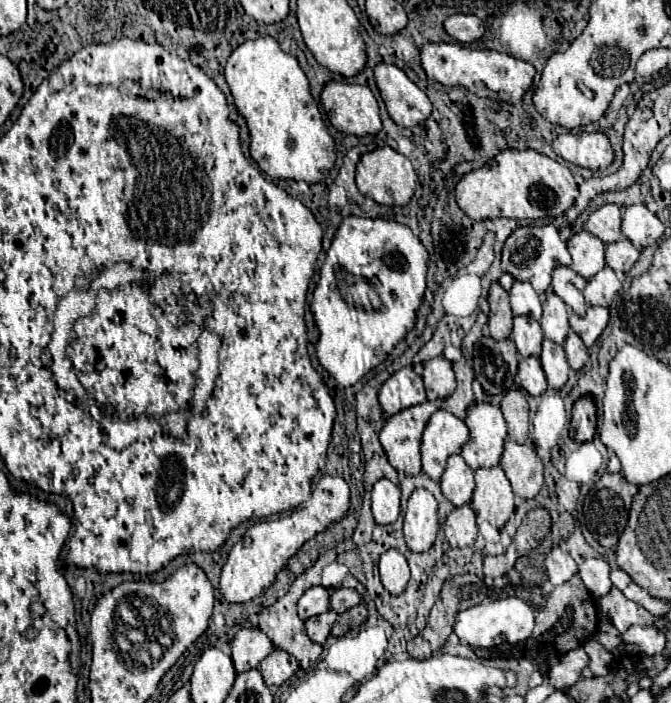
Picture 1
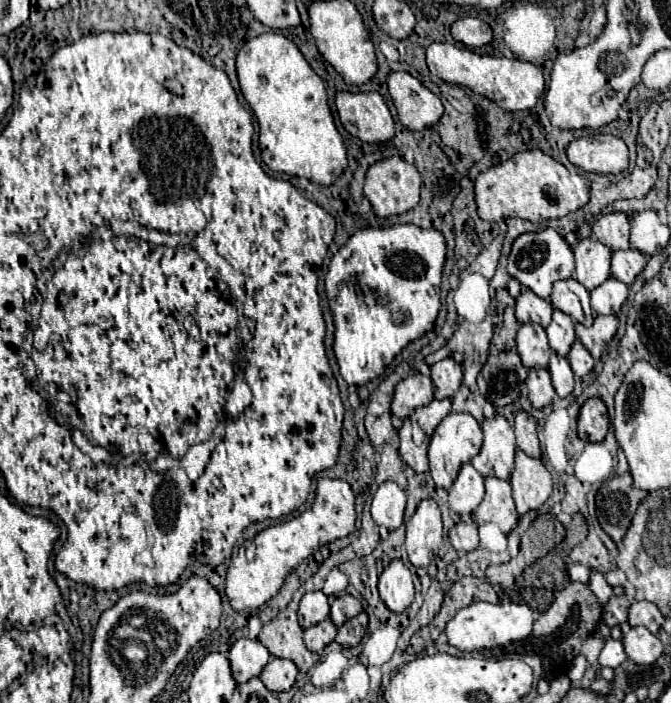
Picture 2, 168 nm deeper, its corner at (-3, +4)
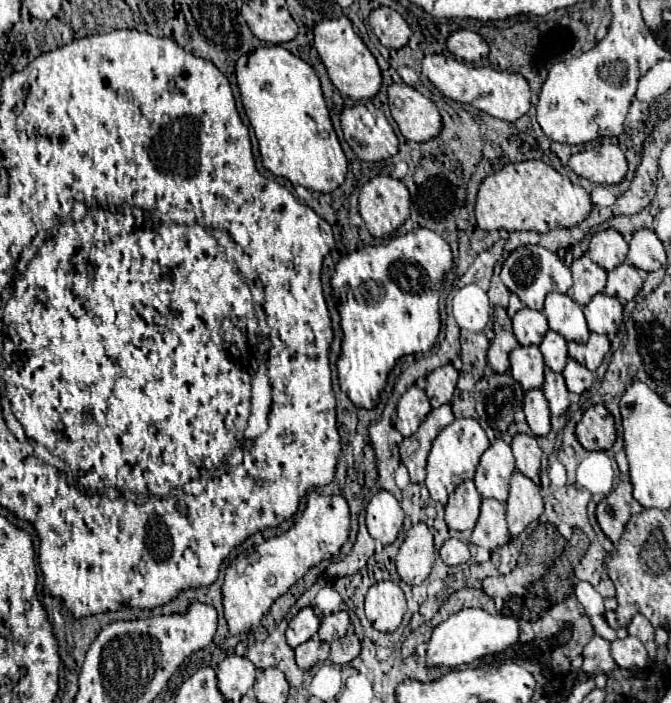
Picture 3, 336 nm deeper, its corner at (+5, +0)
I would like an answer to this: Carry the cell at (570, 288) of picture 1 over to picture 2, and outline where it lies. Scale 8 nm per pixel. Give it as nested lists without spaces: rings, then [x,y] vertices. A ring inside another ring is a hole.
[[[559,279],[553,283],[553,307],[565,311],[573,321],[591,325],[593,309],[589,305],[589,291],[577,279]]]

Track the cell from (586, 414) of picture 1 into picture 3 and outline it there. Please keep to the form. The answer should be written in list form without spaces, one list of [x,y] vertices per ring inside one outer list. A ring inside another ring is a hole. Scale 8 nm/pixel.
[[[593,405],[577,425],[577,439],[587,451],[607,451],[617,439],[615,419],[605,405]]]

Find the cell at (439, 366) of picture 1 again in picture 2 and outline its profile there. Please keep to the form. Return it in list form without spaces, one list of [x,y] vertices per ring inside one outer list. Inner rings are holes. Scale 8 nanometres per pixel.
[[[445,357],[439,363],[431,365],[431,381],[435,399],[453,397],[463,381],[463,369],[453,357]]]

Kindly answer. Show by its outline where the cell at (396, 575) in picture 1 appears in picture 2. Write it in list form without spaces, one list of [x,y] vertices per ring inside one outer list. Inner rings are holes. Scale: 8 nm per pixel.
[[[393,559],[379,575],[379,595],[391,611],[405,611],[413,601],[411,571],[401,559]]]

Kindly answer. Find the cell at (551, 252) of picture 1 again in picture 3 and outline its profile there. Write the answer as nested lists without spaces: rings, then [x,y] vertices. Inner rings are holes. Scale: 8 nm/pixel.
[[[525,245],[525,247],[515,249],[503,263],[501,281],[529,309],[535,309],[535,311],[543,309],[543,301],[545,301],[547,293],[567,293],[571,289],[571,285],[573,285],[571,269],[555,253],[547,251],[541,245]]]

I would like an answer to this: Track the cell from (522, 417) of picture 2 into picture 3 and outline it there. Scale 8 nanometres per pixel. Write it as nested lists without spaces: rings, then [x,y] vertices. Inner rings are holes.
[[[515,435],[511,447],[513,447],[517,471],[521,471],[525,477],[537,483],[539,469],[541,469],[541,449],[537,441],[529,435]]]

